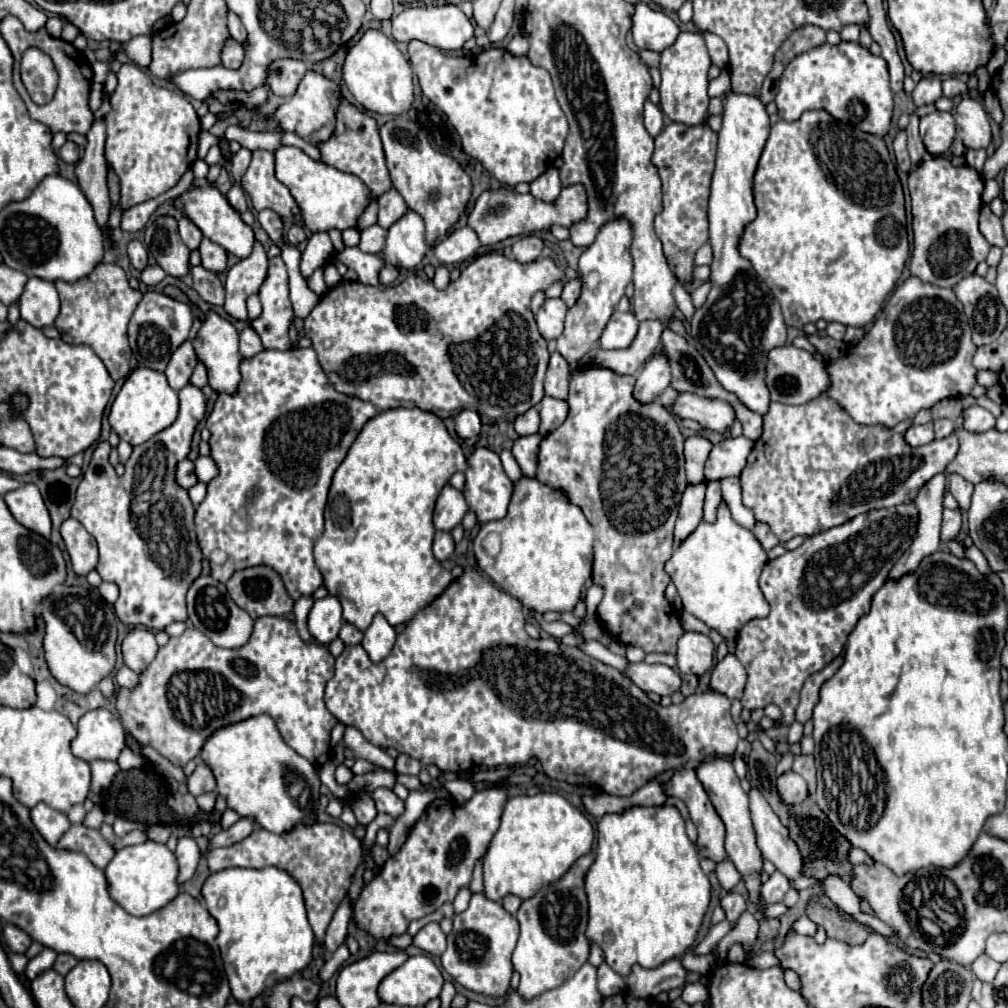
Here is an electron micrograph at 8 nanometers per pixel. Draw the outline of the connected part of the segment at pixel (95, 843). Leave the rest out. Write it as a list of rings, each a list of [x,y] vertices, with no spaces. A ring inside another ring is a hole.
[[[72,824],[70,830],[60,838],[56,848],[68,848],[68,850],[82,852],[90,858],[90,862],[96,868],[102,868],[102,870],[108,866],[108,862],[116,854],[112,844],[108,844],[108,840],[100,834],[100,830],[92,830],[82,824],[78,824],[78,826]]]

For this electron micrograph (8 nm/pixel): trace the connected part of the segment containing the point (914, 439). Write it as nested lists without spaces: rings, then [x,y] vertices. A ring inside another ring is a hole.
[[[928,422],[928,424],[920,424],[920,426],[912,426],[912,428],[908,428],[906,430],[906,442],[910,444],[910,446],[924,446],[924,444],[930,444],[932,440],[934,440],[934,430],[932,430],[932,422]]]

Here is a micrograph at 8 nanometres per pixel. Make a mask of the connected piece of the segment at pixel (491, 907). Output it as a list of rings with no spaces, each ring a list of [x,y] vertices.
[[[472,894],[468,910],[454,916],[454,930],[448,934],[448,948],[442,954],[442,968],[464,988],[500,998],[510,990],[512,978],[512,950],[520,934],[518,920],[506,912],[498,902],[488,900],[484,894]]]

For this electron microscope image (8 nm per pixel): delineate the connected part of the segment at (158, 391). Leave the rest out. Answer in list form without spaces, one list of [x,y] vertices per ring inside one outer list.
[[[134,368],[130,376],[126,378],[124,386],[120,388],[112,408],[110,408],[110,426],[120,436],[120,440],[126,440],[132,446],[144,444],[154,434],[168,428],[178,416],[178,394],[170,388],[164,372],[156,372],[150,368]]]

